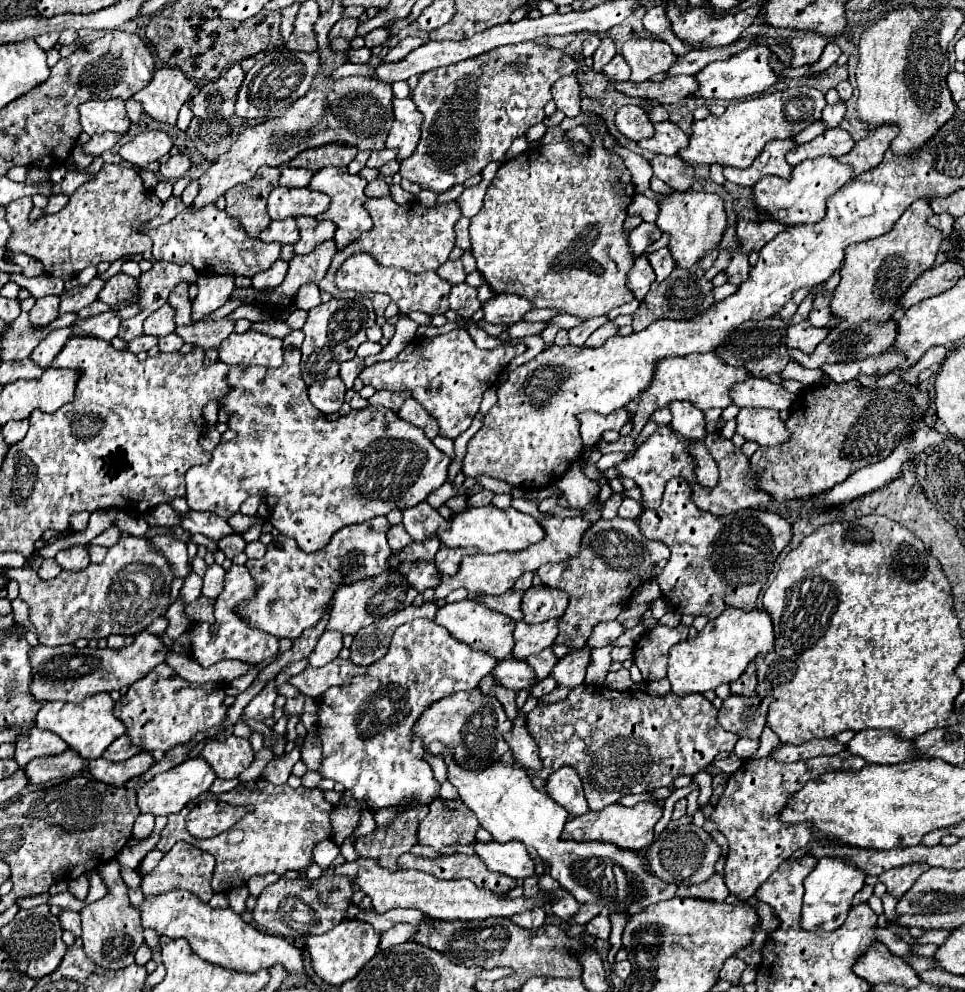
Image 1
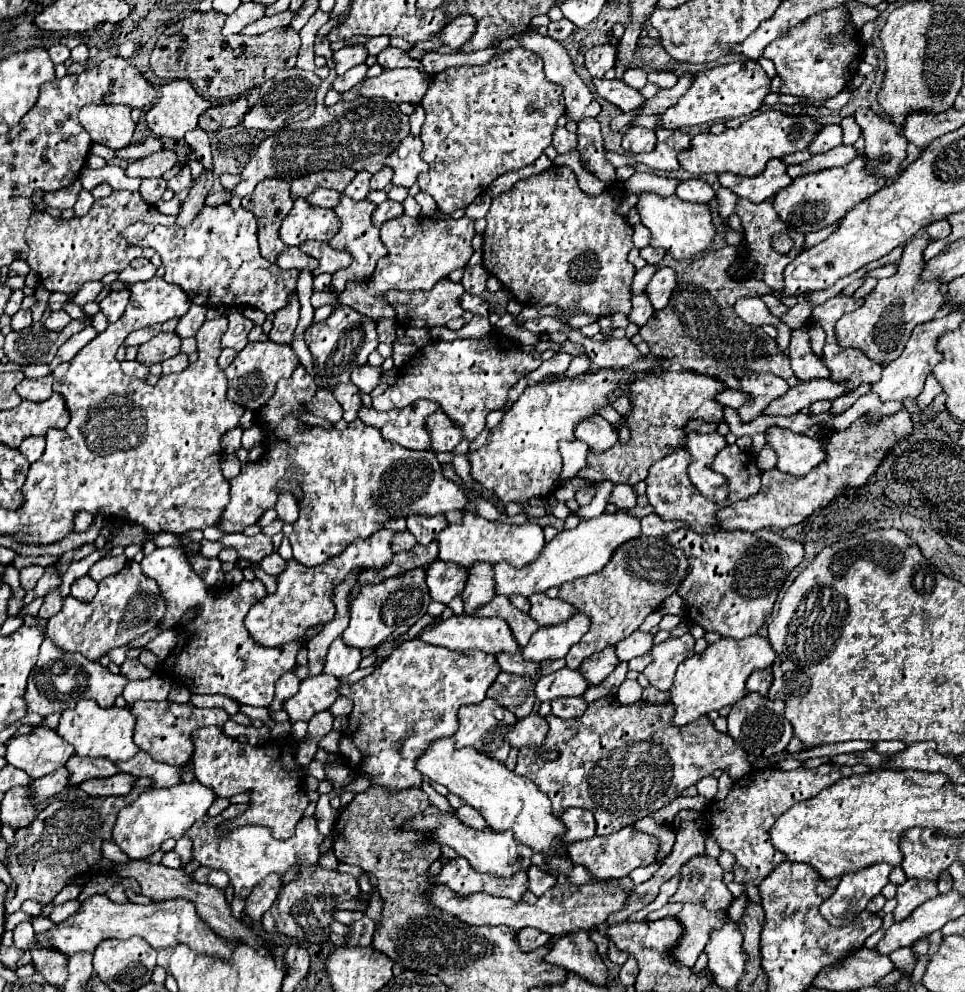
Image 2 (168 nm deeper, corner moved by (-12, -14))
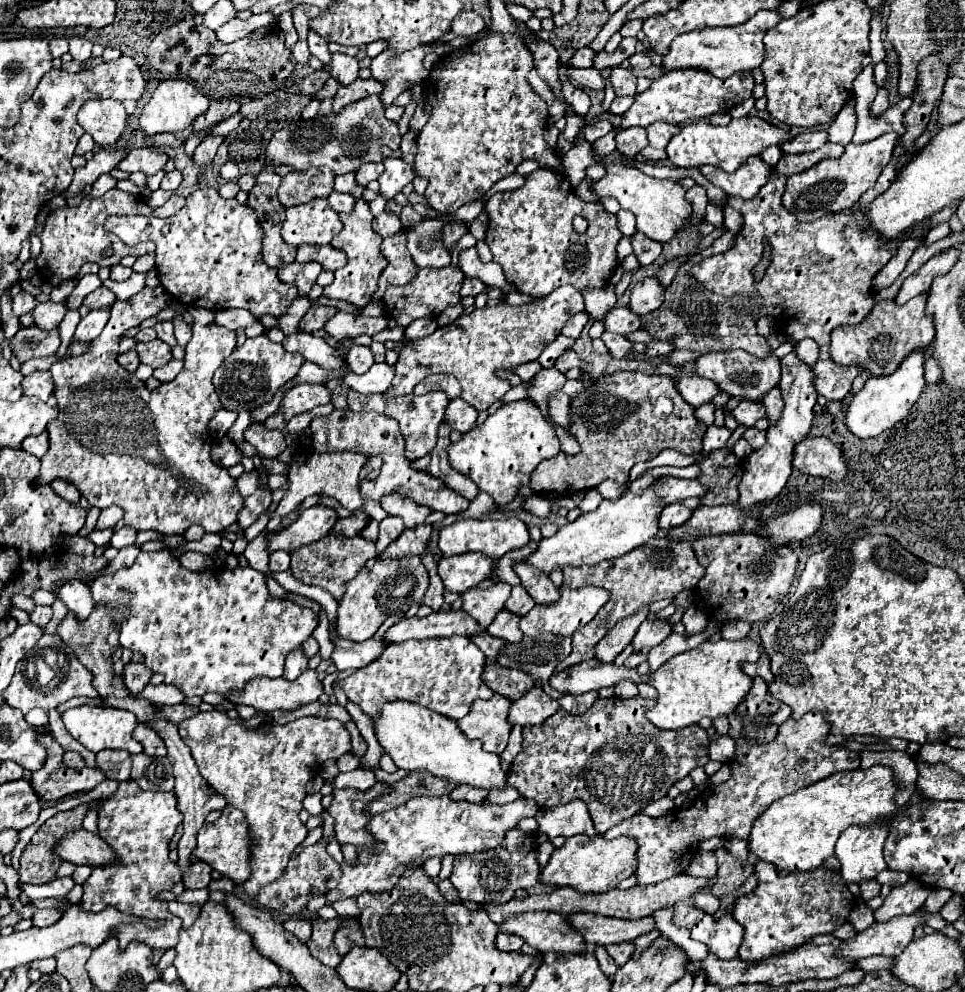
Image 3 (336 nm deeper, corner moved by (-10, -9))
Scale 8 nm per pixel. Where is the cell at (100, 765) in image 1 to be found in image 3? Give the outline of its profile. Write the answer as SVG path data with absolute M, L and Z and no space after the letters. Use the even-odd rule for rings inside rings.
M51 735L43 737L41 743L47 747L47 759L45 759L43 767L31 775L31 785L35 787L39 797L43 797L47 801L55 801L65 795L71 795L71 793L91 791L101 781L107 779L103 775L103 771L99 771L99 769L63 767L63 763L61 763L63 749L57 745L57 741Z

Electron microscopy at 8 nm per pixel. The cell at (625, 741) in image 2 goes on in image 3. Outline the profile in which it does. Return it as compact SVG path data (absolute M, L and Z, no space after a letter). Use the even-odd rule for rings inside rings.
M597 699L593 707L583 715L567 715L559 709L541 725L523 727L523 749L515 757L509 769L509 783L521 797L533 799L539 807L557 807L581 799L587 803L595 829L603 835L613 825L641 813L649 803L667 795L669 787L687 777L691 769L705 767L709 763L709 735L703 727L683 727L683 731L663 731L655 727L645 713L655 705L651 699Z

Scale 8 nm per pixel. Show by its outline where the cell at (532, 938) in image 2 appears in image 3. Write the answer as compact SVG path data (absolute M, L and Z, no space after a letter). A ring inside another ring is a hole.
M499 933L497 941L495 941L497 949L501 949L501 951L521 951L523 943L525 941L519 935L511 935L511 933Z

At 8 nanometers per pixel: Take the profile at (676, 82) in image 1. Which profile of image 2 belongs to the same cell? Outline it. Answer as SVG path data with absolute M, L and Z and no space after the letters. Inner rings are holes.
M593 78L593 86L597 94L605 100L609 100L613 106L617 106L623 112L635 110L641 106L643 96L633 90L631 86L623 84L621 80L605 80L605 78Z

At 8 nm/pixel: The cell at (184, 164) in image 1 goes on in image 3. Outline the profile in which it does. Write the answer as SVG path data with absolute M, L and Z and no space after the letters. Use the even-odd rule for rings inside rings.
M175 169L175 171L171 171L171 173L167 173L167 175L163 177L163 181L161 181L161 189L175 191L175 189L181 185L181 181L183 181L183 173Z

